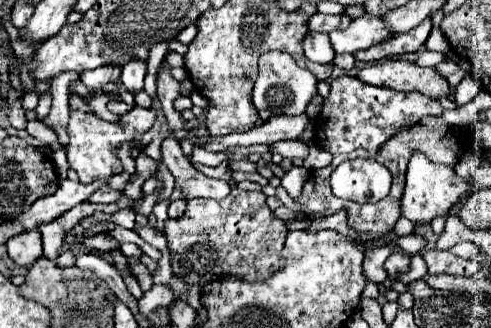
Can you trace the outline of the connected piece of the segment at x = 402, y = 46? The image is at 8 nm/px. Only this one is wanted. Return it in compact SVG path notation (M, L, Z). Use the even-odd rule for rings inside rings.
M425 19L413 31L393 35L391 39L385 39L385 41L381 41L381 43L365 49L365 51L357 51L355 59L359 59L359 61L379 61L379 59L401 55L401 53L415 53L425 45L425 41L431 33L431 27L433 27L431 19Z

